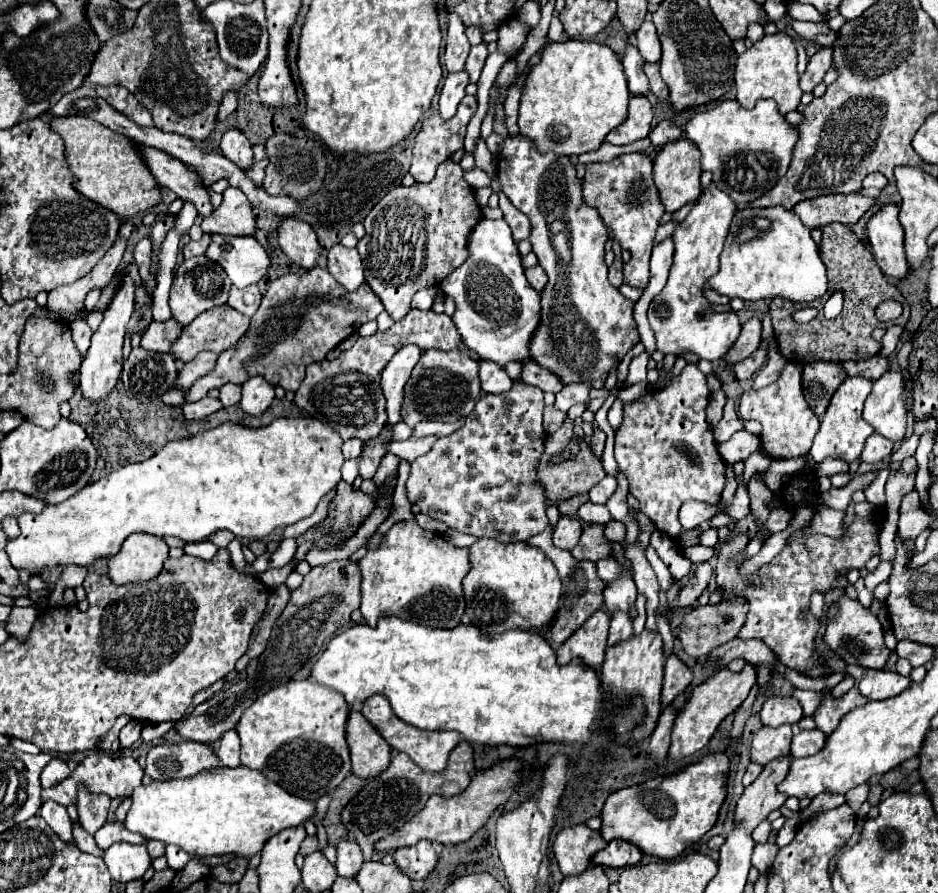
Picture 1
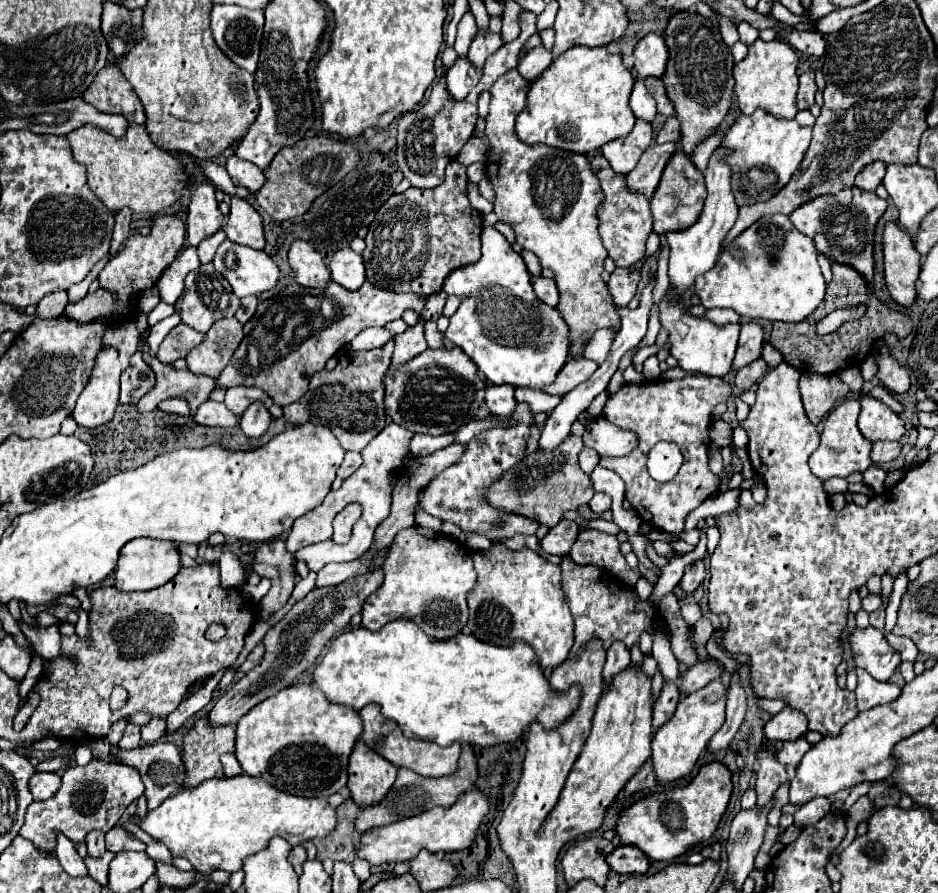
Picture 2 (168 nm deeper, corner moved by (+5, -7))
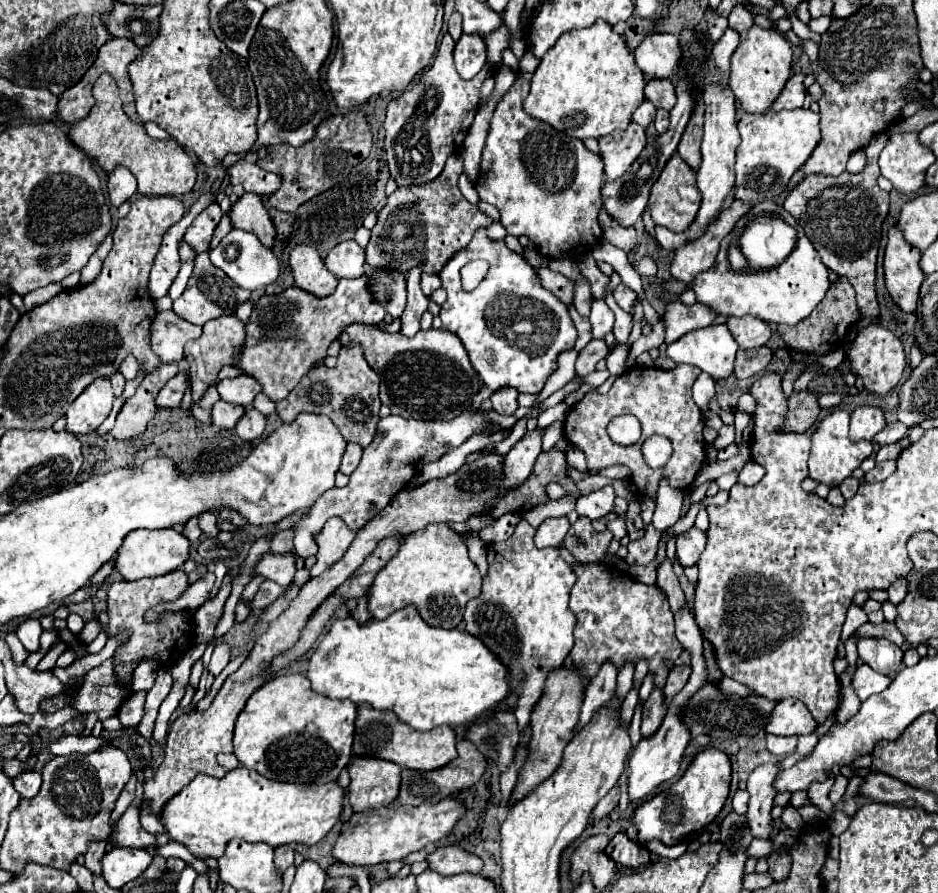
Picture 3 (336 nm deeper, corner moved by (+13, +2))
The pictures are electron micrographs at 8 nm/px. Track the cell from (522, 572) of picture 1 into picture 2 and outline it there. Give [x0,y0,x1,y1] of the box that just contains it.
[467,543,573,667]

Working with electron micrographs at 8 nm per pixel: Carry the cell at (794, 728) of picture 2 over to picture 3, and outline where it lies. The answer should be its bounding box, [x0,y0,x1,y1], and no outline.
[765,700,817,736]

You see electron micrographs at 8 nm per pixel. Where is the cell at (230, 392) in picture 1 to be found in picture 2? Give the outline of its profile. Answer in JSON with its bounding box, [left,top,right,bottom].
[225,387,273,415]

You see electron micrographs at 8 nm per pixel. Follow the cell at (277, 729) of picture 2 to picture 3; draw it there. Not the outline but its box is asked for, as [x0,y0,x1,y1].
[235,674,357,784]

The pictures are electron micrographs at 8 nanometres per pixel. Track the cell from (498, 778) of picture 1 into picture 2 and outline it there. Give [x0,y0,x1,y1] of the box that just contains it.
[357,789,491,865]

